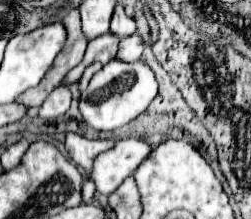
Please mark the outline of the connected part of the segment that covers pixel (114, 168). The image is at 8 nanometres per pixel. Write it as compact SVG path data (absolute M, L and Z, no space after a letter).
M121 139L113 149L99 153L87 173L87 179L95 183L95 193L109 195L125 177L135 173L137 165L151 153L151 149L151 145L139 139Z

